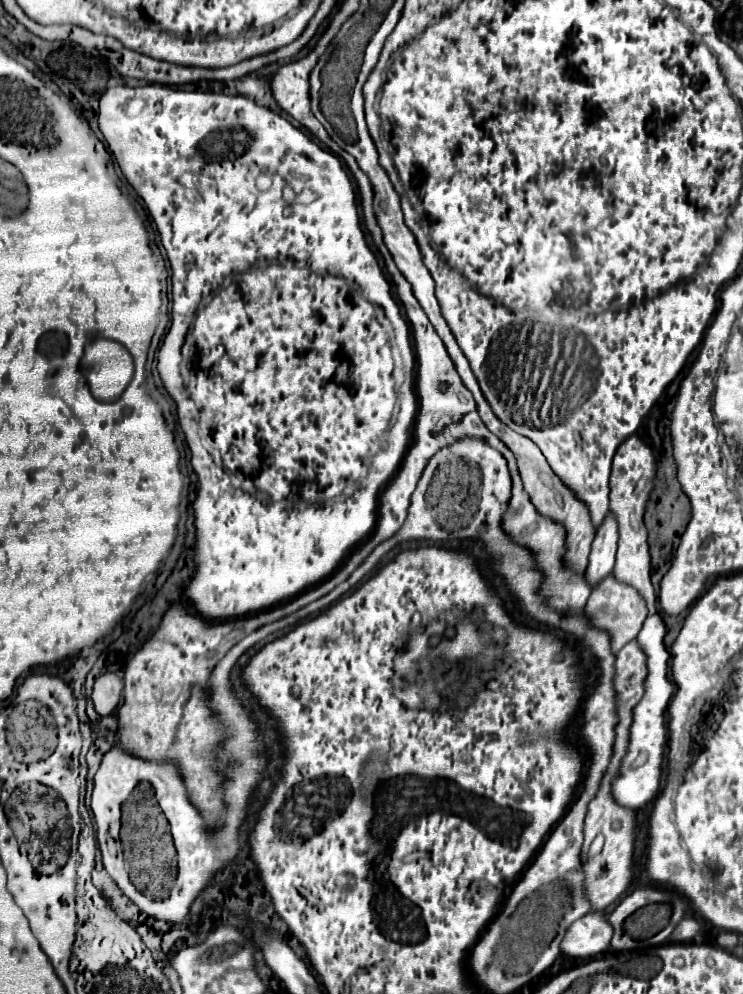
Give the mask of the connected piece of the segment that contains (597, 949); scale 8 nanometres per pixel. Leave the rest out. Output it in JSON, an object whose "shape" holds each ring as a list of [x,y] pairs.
{"shape":[[[594,910],[586,916],[582,916],[580,920],[576,920],[562,942],[562,954],[572,956],[572,958],[590,958],[590,956],[598,956],[602,952],[606,952],[610,948],[610,940],[612,940],[612,926],[608,924],[608,912],[606,910]]]}

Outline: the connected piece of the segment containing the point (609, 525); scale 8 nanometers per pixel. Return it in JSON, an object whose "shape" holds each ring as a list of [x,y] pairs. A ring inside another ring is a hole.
{"shape":[[[608,512],[604,524],[600,524],[600,528],[596,528],[590,562],[586,568],[586,578],[592,586],[612,572],[614,556],[616,556],[616,542],[618,542],[618,522]]]}

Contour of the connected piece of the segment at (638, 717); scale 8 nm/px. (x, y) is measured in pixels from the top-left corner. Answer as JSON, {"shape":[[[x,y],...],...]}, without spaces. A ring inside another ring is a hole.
{"shape":[[[656,612],[646,618],[638,640],[642,650],[648,656],[648,678],[646,678],[646,692],[640,704],[634,708],[634,722],[630,728],[630,744],[628,754],[622,760],[620,776],[612,784],[612,794],[618,804],[628,808],[642,808],[648,802],[652,802],[660,794],[660,780],[662,780],[662,762],[664,762],[664,750],[668,742],[668,730],[666,730],[666,710],[670,704],[670,698],[674,694],[674,684],[668,678],[668,660],[670,654],[664,646],[666,636],[666,624],[662,616]]]}

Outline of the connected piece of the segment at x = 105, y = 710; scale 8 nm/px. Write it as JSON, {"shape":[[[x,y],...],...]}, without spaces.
{"shape":[[[104,674],[104,676],[96,678],[92,702],[100,716],[114,714],[114,710],[120,702],[120,696],[122,696],[122,688],[124,688],[124,684],[116,674]]]}

